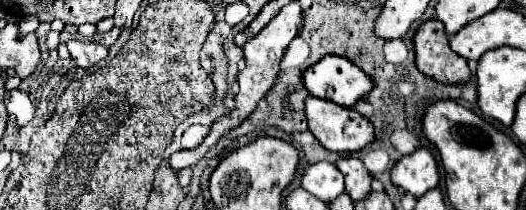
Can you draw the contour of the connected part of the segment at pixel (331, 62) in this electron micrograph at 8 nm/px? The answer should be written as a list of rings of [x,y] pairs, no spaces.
[[[325,55],[319,63],[303,71],[303,85],[309,95],[353,107],[373,87],[373,81],[339,55]]]

